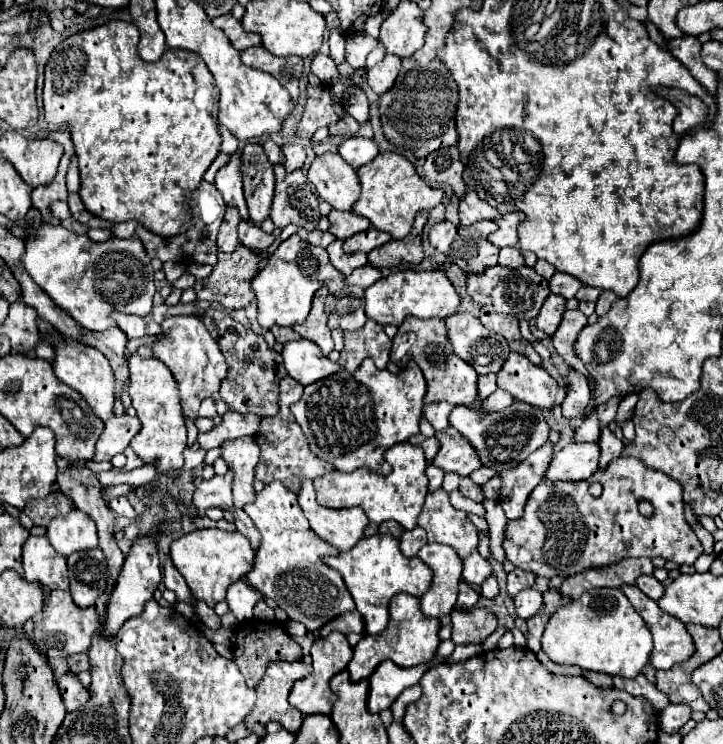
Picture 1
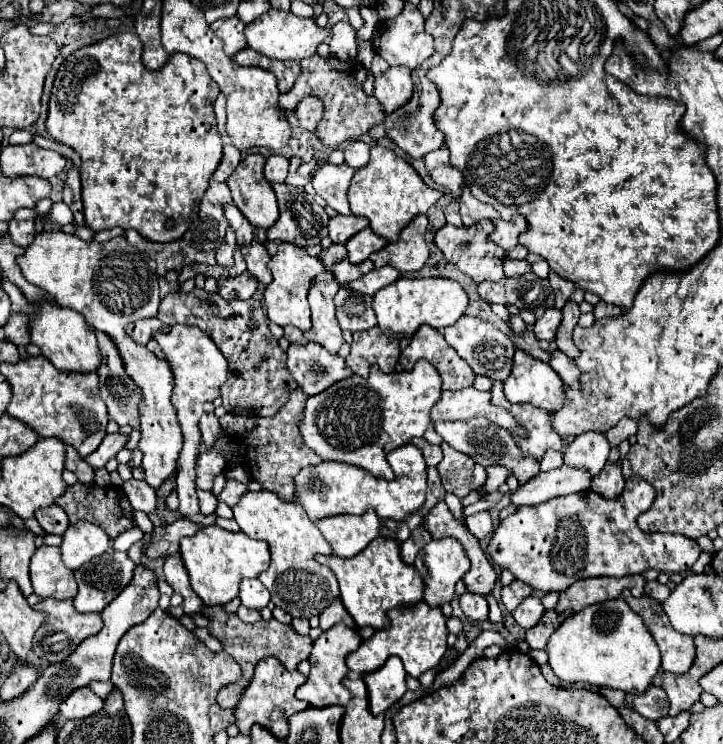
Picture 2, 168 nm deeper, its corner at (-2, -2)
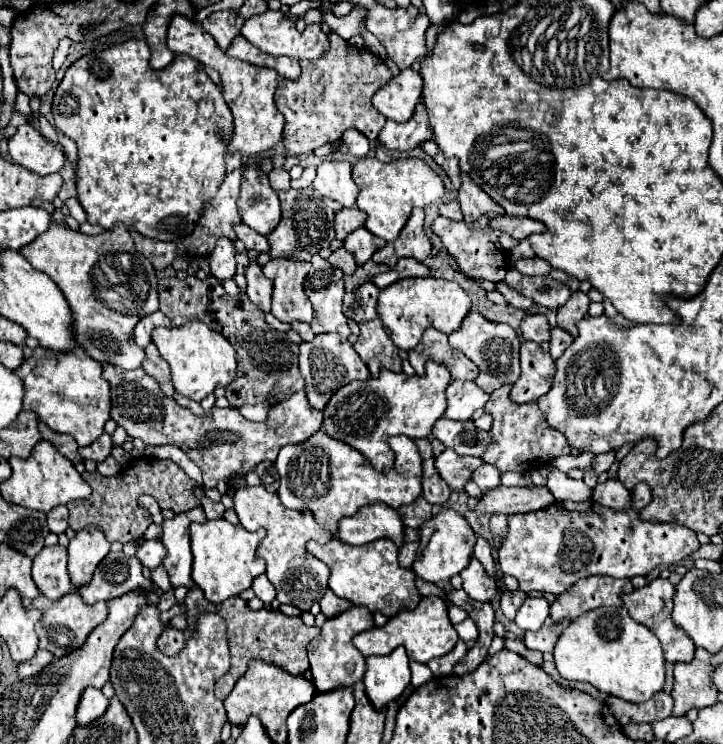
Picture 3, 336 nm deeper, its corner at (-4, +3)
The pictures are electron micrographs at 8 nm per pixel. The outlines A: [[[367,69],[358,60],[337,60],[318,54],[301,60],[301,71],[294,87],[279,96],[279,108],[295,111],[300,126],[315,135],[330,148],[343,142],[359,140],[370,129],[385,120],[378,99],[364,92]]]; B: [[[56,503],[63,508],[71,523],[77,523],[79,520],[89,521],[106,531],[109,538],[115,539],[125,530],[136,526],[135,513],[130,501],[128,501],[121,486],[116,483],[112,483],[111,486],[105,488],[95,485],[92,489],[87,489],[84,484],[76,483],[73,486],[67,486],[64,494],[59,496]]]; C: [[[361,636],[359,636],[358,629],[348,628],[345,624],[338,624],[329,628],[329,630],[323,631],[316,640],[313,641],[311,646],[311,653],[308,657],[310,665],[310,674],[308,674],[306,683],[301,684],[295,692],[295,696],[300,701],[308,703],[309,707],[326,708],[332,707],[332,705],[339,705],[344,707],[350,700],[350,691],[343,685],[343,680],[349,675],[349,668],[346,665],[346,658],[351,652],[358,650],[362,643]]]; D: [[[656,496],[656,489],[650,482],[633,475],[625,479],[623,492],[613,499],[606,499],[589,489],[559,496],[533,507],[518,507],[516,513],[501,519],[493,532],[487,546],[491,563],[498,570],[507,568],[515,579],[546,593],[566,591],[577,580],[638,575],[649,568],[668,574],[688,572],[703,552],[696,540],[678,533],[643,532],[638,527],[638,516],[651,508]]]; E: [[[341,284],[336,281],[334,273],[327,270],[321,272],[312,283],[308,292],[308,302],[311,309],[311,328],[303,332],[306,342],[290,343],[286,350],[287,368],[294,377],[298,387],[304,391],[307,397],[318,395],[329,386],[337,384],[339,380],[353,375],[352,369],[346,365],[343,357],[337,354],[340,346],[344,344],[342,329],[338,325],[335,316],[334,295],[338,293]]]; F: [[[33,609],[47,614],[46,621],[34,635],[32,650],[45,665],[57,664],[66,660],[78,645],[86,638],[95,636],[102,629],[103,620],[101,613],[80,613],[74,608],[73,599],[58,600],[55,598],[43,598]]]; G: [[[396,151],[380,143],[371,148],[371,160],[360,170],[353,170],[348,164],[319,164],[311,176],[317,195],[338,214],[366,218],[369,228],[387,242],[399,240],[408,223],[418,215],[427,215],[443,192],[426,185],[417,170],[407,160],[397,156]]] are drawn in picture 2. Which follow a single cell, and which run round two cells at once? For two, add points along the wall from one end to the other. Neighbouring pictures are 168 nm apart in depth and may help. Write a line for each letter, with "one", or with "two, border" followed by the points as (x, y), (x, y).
A: two, border (295, 110), (309, 94), (321, 101), (322, 116), (317, 122), (315, 133)
B: one
C: one
D: one
E: two, border (306, 342), (308, 340), (316, 341), (331, 353), (336, 354)
F: one
G: two, border (355, 170), (346, 191), (351, 213)

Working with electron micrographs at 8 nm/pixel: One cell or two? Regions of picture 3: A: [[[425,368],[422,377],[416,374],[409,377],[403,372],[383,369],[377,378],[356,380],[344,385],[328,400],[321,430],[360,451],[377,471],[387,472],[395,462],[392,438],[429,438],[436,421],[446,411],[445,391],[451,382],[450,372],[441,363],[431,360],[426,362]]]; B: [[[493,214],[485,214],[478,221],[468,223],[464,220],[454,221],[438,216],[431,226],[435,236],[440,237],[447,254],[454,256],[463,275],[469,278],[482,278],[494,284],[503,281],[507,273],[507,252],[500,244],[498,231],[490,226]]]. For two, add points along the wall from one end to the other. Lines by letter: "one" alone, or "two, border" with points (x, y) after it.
A: one
B: one

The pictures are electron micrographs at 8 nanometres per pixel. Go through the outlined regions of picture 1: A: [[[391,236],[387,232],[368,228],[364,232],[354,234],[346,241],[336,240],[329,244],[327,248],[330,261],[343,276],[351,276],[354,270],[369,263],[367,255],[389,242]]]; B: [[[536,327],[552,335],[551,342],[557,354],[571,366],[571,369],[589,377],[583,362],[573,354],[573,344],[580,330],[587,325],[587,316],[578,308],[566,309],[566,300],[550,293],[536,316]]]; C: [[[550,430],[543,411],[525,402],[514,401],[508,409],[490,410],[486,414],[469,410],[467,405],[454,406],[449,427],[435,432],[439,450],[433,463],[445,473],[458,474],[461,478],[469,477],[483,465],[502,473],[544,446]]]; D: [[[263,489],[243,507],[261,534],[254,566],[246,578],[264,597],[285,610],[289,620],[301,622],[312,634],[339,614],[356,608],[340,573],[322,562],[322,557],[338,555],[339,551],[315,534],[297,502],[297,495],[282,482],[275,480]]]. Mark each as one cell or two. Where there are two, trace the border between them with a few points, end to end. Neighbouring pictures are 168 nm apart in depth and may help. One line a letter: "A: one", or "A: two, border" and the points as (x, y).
A: two, border (343, 241), (342, 248), (346, 252), (363, 252), (366, 255)
B: two, border (566, 309), (561, 316), (557, 328), (550, 334)
C: two, border (449, 427), (451, 426), (464, 438), (483, 464)
D: one

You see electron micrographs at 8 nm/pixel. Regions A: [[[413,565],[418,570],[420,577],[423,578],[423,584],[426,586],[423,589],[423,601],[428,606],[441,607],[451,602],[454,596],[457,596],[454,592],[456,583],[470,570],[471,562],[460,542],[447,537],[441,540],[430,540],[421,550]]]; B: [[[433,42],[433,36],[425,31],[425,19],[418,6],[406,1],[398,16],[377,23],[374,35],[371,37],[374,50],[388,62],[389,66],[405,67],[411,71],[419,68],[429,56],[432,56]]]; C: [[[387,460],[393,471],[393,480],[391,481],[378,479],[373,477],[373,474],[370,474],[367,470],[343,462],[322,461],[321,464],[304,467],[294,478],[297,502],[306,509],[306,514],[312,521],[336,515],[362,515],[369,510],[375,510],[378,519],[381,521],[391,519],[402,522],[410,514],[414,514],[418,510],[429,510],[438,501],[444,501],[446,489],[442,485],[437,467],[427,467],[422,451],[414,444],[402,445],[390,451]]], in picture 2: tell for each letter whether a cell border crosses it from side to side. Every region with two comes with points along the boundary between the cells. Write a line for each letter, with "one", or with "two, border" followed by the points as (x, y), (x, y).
A: one
B: one
C: two, border (427, 467), (426, 490), (422, 504), (424, 509)

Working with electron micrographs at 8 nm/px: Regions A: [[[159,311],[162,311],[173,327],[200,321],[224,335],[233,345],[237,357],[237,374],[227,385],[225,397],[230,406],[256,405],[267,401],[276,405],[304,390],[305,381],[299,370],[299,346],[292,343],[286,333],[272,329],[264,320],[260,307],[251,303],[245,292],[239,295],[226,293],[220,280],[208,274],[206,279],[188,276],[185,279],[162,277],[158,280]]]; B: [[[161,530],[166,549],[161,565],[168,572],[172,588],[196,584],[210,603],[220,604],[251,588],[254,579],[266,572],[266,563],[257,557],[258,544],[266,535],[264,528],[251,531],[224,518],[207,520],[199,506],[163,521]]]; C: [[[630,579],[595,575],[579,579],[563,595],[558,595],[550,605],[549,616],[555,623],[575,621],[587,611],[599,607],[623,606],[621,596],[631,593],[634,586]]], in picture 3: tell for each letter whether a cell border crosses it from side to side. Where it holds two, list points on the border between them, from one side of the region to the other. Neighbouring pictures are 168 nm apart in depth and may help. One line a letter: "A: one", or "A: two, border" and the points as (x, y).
A: one
B: two, border (206, 520), (195, 521), (189, 527), (192, 556), (190, 576), (195, 583)
C: one

